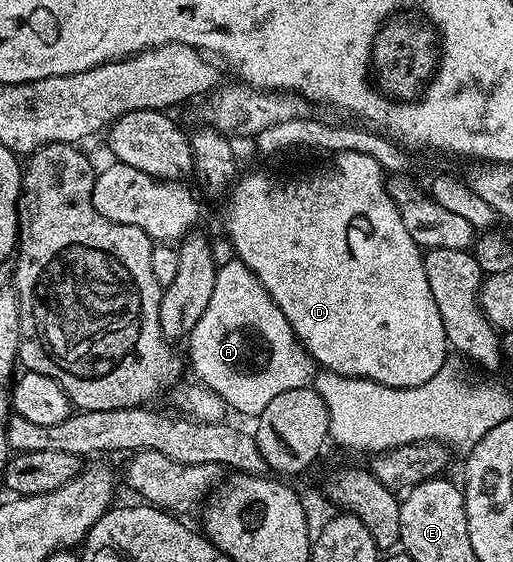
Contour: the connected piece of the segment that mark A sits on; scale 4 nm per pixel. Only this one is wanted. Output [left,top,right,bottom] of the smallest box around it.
[188,261,316,417]

